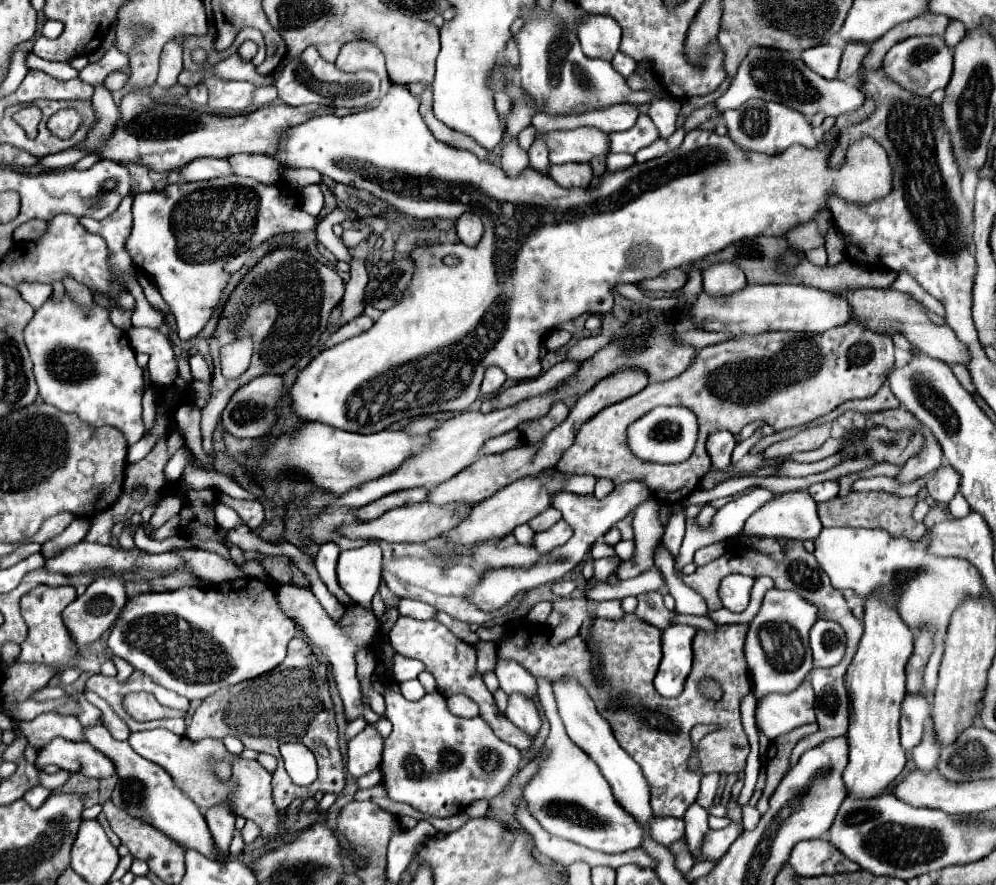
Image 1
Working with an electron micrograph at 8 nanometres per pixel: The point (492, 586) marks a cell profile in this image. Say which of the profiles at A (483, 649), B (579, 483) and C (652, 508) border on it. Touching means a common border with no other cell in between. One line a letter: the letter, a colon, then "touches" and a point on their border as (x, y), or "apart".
A: apart
B: touches (577, 493)
C: touches (640, 503)

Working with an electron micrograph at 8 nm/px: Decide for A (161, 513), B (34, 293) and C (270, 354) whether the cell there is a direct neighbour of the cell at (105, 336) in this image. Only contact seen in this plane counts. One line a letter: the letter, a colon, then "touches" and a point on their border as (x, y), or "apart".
A: apart
B: touches (43, 303)
C: apart

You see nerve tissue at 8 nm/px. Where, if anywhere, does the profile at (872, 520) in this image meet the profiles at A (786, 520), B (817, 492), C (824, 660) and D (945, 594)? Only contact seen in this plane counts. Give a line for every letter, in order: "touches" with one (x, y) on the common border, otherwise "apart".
A: touches (818, 516)
B: touches (828, 500)
C: apart
D: touches (876, 528)

